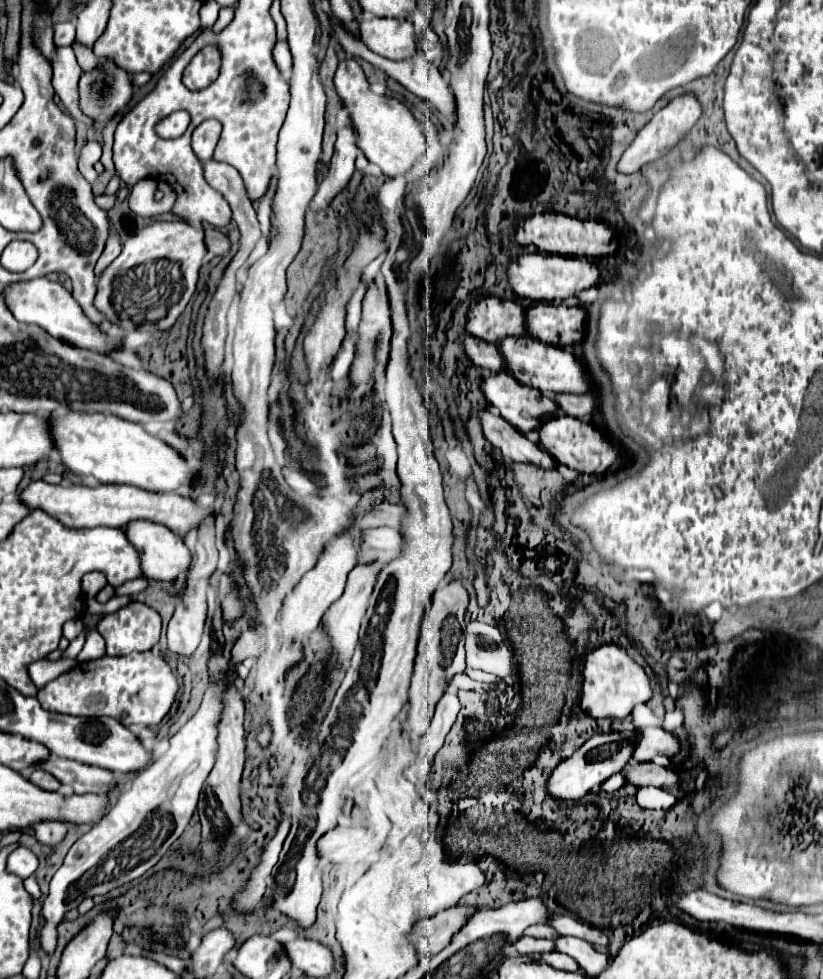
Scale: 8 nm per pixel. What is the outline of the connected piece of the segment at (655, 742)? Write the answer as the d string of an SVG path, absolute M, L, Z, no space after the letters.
M639 727L637 739L633 745L635 745L635 749L633 749L635 761L651 761L657 755L671 757L671 755L679 753L677 737L665 733L659 727Z

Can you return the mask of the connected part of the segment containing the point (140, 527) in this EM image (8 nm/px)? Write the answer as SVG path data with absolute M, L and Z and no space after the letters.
M135 519L135 521L127 523L123 529L125 529L125 535L127 535L127 541L139 553L143 577L157 579L157 581L175 581L175 577L189 571L193 553L189 551L185 541L179 535L171 533L165 525L151 523L151 521L145 521L145 519Z

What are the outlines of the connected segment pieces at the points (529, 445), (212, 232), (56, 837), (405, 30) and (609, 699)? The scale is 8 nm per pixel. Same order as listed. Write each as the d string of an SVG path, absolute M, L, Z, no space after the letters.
M483 409L477 413L477 417L481 419L481 429L483 429L485 439L495 449L499 449L505 459L521 461L521 463L535 463L545 469L559 467L555 459L551 459L551 455L543 455L543 451L535 447L535 441L531 437L525 437L519 431L515 431L515 427L511 427L511 423L507 423L499 413Z
M203 225L203 233L205 233L207 251L211 251L213 255L225 255L229 251L229 239L227 239L227 235L223 231Z
M39 821L33 825L35 829L35 837L45 843L45 845L57 845L65 833L67 833L67 825L65 823L59 823L59 821Z
M363 17L359 21L359 35L363 39L363 43L377 55L387 57L387 59L407 59L411 55L415 55L417 47L423 49L423 53L427 55L429 61L443 57L443 47L439 43L439 37L433 33L433 29L425 29L425 31L417 31L409 21L403 19L387 19L387 17Z
M601 645L595 651L589 651L585 655L583 663L583 687L581 687L581 701L579 707L599 719L599 717L611 717L611 719L623 719L631 713L631 709L639 703L647 703L651 699L651 687L645 671L617 645Z

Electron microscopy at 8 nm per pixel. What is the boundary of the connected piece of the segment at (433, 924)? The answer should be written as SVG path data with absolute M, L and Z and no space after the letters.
M469 907L445 909L445 911L437 913L435 917L415 923L407 937L409 937L411 945L415 947L415 951L419 951L421 957L435 955L443 947L447 947L451 935L455 935L455 931L459 927L463 927L463 919L467 919L467 915L471 915L471 911L475 911L475 909L469 909Z

